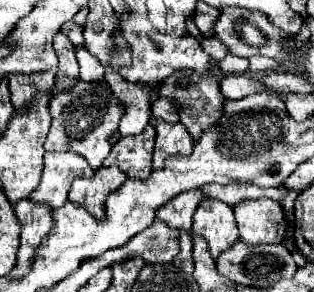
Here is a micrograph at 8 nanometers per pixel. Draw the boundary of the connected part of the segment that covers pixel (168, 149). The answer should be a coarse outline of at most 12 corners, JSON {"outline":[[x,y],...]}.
{"outline":[[181,122],[155,124],[153,170],[173,154],[189,156],[193,140]]}

